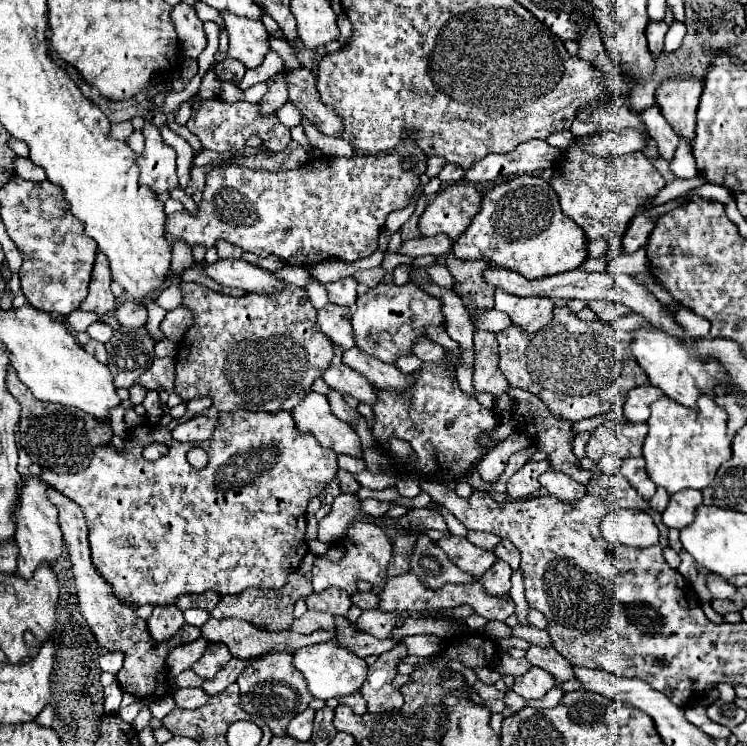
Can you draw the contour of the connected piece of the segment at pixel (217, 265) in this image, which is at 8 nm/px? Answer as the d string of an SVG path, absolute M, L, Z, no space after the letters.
M217 259L215 263L203 261L201 269L219 285L237 287L247 293L275 293L283 285L283 281L275 279L271 271L249 265L243 259Z

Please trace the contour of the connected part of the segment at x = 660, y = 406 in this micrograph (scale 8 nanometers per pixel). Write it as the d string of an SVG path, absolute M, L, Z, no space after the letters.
M703 395L701 399L697 399L697 407L699 409L689 409L669 397L657 399L651 405L651 417L647 421L649 433L643 443L645 459L643 457L625 459L621 465L621 475L643 497L647 499L653 497L657 485L665 487L671 495L687 487L705 489L713 481L719 465L731 457L731 439L727 435L727 413L713 401L713 395Z

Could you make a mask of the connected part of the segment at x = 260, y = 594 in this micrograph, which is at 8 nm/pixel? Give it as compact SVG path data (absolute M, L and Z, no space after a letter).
M295 571L289 575L287 583L281 589L245 589L239 595L223 595L221 601L215 605L215 609L211 611L211 617L217 617L217 619L237 617L237 619L255 623L257 627L263 627L267 631L283 631L293 621L295 601L299 597L307 597L309 593L313 593L313 587L309 585L309 581L299 571Z

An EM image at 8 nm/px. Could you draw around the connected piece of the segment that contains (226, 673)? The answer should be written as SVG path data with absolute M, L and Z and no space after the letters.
M231 659L213 679L209 679L209 681L203 681L203 685L201 685L201 689L205 689L205 693L209 695L209 697L213 697L213 695L217 695L217 693L221 693L227 685L231 685L231 683L235 683L235 679L239 677L239 673L247 667L247 659Z

